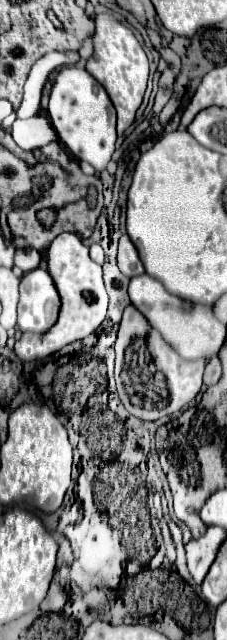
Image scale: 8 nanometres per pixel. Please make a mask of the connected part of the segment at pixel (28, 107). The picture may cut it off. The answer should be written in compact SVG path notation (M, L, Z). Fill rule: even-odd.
M49 52L43 58L39 58L31 72L24 86L23 104L17 110L19 118L31 118L37 116L39 108L41 108L41 94L43 94L43 86L49 78L49 74L55 68L61 66L73 66L79 62L79 54L77 52Z

